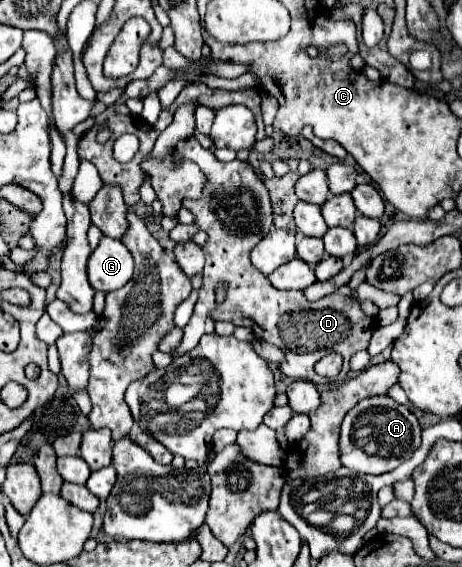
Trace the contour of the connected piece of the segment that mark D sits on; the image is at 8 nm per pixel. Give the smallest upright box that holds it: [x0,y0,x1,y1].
[174,134,376,384]

